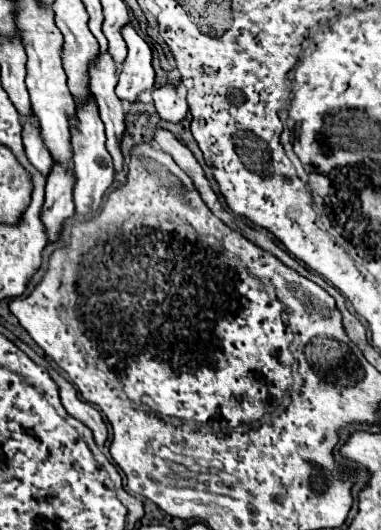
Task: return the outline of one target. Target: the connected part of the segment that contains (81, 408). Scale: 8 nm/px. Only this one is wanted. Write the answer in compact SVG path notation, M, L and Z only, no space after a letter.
M52 371L52 379L54 379L54 381L58 383L58 387L60 387L60 399L62 399L64 409L66 409L72 417L76 417L76 419L80 419L84 425L88 425L88 427L92 429L92 433L94 433L96 445L102 447L108 433L106 433L106 425L104 425L100 413L98 413L90 403L80 401L76 389L74 389L62 375L58 375L56 371Z

